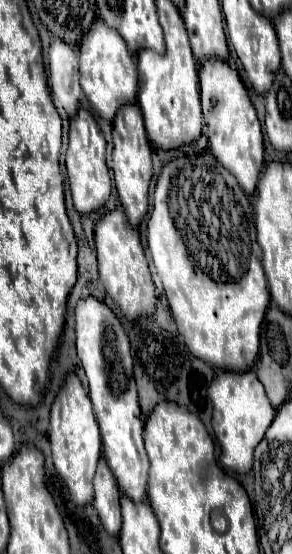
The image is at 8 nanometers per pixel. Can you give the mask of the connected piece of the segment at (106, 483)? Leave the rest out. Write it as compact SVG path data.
M99 458L97 472L93 478L95 496L93 504L101 518L101 524L109 534L119 534L121 530L121 508L119 508L119 488L117 480L113 480L113 472L109 472L109 466L105 464L105 458Z

